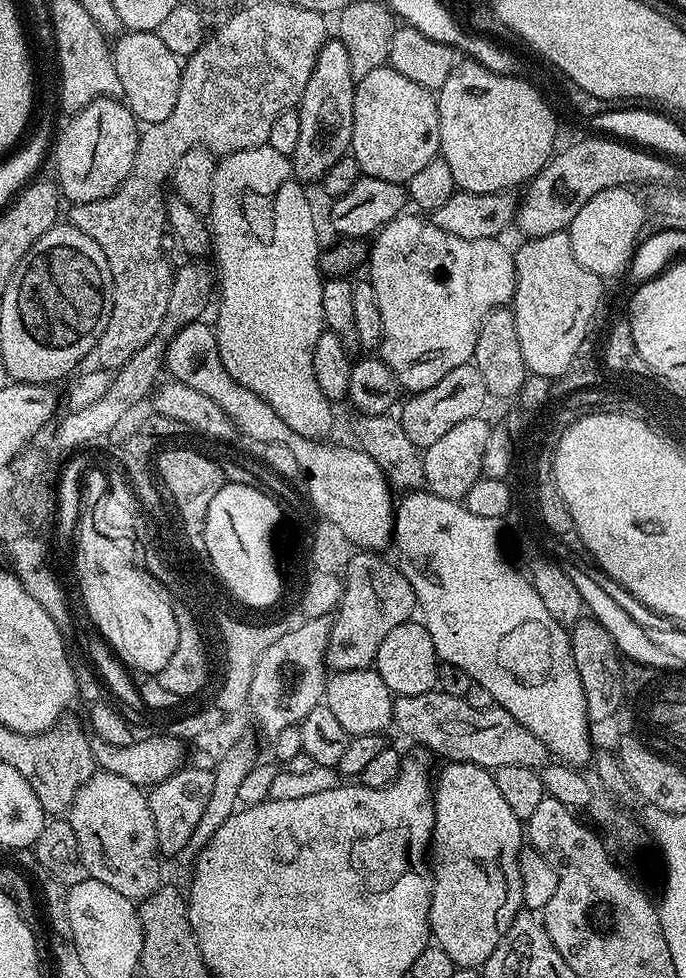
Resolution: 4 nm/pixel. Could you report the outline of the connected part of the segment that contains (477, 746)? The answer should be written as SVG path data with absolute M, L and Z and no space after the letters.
M433 690L426 694L410 694L398 696L392 702L392 722L395 731L400 731L408 740L445 756L445 761L466 762L477 764L489 770L495 770L502 766L526 766L527 768L543 769L549 763L550 753L548 747L542 742L542 738L534 738L514 714L510 714L504 708L475 708L470 706L465 698L454 698L450 694L439 690Z

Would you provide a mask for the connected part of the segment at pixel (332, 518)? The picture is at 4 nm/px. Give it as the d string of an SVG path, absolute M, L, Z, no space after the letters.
M203 319L190 322L186 326L182 326L182 330L178 330L169 338L168 349L164 355L167 375L186 386L194 386L194 390L206 394L206 398L214 398L214 402L218 402L218 406L222 406L224 413L230 417L235 429L242 435L257 440L260 446L278 444L290 450L294 458L298 459L298 466L303 475L308 476L306 490L315 510L319 513L318 516L340 527L344 536L352 545L362 550L375 552L381 551L380 548L387 543L389 545L395 533L396 502L394 496L392 500L390 492L392 486L388 483L388 477L374 461L374 458L370 458L359 447L348 448L338 444L328 444L332 442L306 438L305 435L290 430L290 426L286 426L286 422L282 422L280 415L265 400L258 398L258 394L246 390L246 386L234 382L234 378L230 378L226 366L222 366L220 361L220 347L216 341L213 325L204 323Z

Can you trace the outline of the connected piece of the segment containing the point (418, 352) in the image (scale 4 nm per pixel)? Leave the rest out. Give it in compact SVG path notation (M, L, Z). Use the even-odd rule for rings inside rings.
M401 214L376 233L371 241L371 244L373 243L372 257L368 260L366 276L367 279L372 281L374 294L378 294L378 306L382 309L382 330L386 339L380 343L379 355L390 366L390 370L394 370L401 389L405 393L415 394L422 390L430 390L430 386L436 385L437 382L442 382L442 378L446 378L446 374L450 374L450 370L454 370L472 360L474 346L478 342L478 330L482 326L484 319L494 309L502 308L512 303L512 296L516 293L516 258L513 249L511 247L508 249L506 245L500 244L504 242L499 239L467 240L466 238L454 238L454 234L448 234L446 230L438 230L438 226L434 226L431 219L425 218L420 214L415 214L416 216L408 215Z

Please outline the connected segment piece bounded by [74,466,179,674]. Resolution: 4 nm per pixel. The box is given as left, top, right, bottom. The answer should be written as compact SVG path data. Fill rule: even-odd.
M89 467L84 473L80 489L80 507L84 509L80 514L80 522L76 529L74 541L74 557L76 556L76 576L80 579L80 596L84 599L84 608L90 619L96 623L95 631L103 636L112 651L119 657L121 663L140 674L155 674L170 662L174 654L174 646L178 646L179 622L178 614L172 608L172 599L167 589L163 587L141 566L123 547L123 543L104 537L95 529L91 511L108 491L107 478L103 467Z

